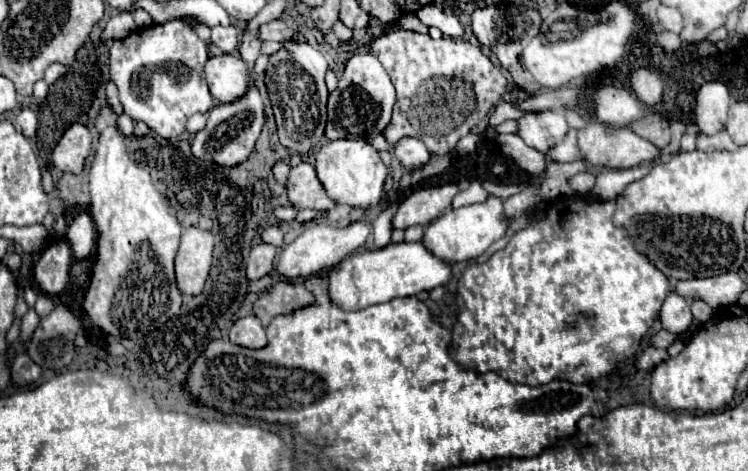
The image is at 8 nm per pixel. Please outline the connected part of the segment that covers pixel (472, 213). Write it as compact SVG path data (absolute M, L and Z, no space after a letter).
M490 197L486 203L450 209L448 213L440 215L436 221L432 221L424 229L422 245L438 259L454 265L460 261L464 263L464 261L480 257L490 247L490 243L494 243L506 233L506 229L508 229L508 223L502 217L502 199Z

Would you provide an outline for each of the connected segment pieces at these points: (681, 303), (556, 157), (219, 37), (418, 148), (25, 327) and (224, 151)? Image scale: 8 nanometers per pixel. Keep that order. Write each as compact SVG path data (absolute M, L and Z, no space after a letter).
M672 291L664 299L664 305L662 305L662 311L660 311L662 329L666 329L670 333L676 333L676 335L682 335L682 333L686 333L690 329L692 319L694 317L692 317L688 301Z
M572 129L560 145L552 147L552 149L546 153L546 163L552 163L552 161L556 161L556 163L570 163L570 161L574 161L574 155L580 157L580 151L578 151L576 135L574 135L574 133L576 133L576 131Z
M212 27L212 43L222 53L234 53L238 49L238 29L236 27Z
M404 137L394 145L394 155L406 169L418 169L428 163L430 153L426 145L416 137Z
M28 309L28 313L22 317L22 333L20 333L20 339L22 341L28 341L36 329L36 325L40 323L40 317L34 309Z
M252 85L248 97L242 97L232 105L216 105L214 109L208 111L208 125L196 133L192 141L192 153L202 161L212 161L218 165L238 165L240 161L246 161L248 155L252 153L254 143L262 131L262 125L264 125L262 99L258 95L258 89Z

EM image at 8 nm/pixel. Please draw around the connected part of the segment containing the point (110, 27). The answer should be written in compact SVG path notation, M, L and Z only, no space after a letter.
M122 11L118 13L116 17L112 17L104 29L104 39L120 39L120 37L126 37L128 33L136 31L136 23L134 23L134 17L132 13L128 11Z

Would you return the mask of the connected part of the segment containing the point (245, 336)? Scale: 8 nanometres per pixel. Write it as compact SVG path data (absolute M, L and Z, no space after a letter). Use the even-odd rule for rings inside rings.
M242 317L236 321L230 329L230 341L234 345L246 347L246 349L262 349L266 341L266 329L262 327L258 317Z

